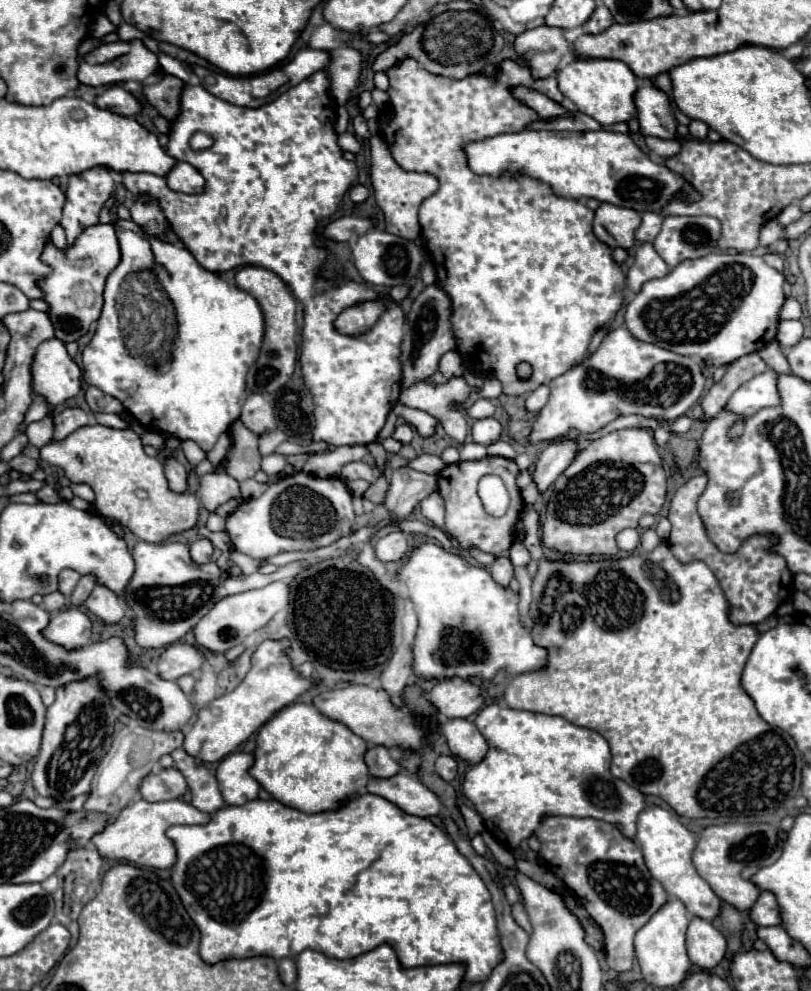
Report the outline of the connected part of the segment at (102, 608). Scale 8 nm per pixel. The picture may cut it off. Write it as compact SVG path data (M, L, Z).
M95 586L95 590L85 600L85 606L89 612L93 612L97 618L101 618L107 624L117 624L125 616L121 600L105 586Z

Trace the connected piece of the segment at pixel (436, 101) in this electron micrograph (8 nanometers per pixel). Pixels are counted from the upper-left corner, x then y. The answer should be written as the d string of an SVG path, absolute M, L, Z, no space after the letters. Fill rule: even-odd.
M405 58L401 64L395 64L391 66L387 72L387 78L389 78L389 102L387 106L381 110L379 114L379 138L387 144L387 148L391 150L393 154L393 160L407 172L429 172L433 176L437 176L439 180L439 190L425 198L421 202L421 208L419 208L419 224L421 224L421 240L423 240L423 246L437 270L437 286L441 290L447 292L447 296L451 298L451 326L453 326L453 334L455 334L455 340L457 340L457 352L461 354L463 362L477 374L483 374L483 376L493 376L501 382L503 386L503 394L507 396L521 396L525 392L533 392L537 390L539 386L543 384L549 384L551 380L563 376L567 370L571 370L573 366L577 366L579 362L583 362L583 358L587 356L587 350L589 350L589 342L591 342L591 336L593 332L599 328L599 326L611 326L611 320L613 316L617 314L617 310L621 308L623 304L623 288L625 288L625 274L623 270L619 268L619 264L613 262L611 258L611 250L609 246L601 244L593 232L591 232L591 224L593 224L593 210L589 210L581 200L575 200L575 198L565 198L565 196L559 196L553 192L553 188L537 178L531 178L527 174L511 174L511 172L503 172L501 176L487 176L487 174L475 174L469 164L467 164L467 154L465 154L465 146L469 142L481 142L485 138L493 138L497 134L505 134L505 132L521 132L525 130L531 122L537 122L541 120L539 114L529 108L523 100L515 98L513 96L513 88L517 86L525 86L529 90L537 90L541 94L545 94L547 98L555 100L557 104L563 104L565 96L561 94L561 90L557 88L557 78L555 74L553 76L547 76L547 78L533 78L531 76L531 70L529 66L525 64L519 64L515 60L503 60L499 64L499 70L495 72L495 76L485 76L485 74L471 74L463 80L453 80L453 78L445 78L445 76L437 76L437 74L431 74L427 70L423 70L417 60L413 58ZM519 362L529 362L533 366L533 376L531 380L523 382L517 378L515 374L515 366Z

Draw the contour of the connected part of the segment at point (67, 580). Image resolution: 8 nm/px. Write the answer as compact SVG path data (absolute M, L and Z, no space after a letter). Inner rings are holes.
M63 570L63 572L59 574L59 590L61 590L65 596L69 596L69 594L73 592L73 586L77 584L79 578L81 578L81 576L79 576L75 570Z

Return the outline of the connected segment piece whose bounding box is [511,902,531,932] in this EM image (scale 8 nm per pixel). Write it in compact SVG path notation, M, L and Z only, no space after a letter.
M517 902L517 904L513 904L513 906L511 906L511 910L513 910L513 918L515 918L515 922L517 922L525 932L529 932L529 930L531 930L531 926L529 926L529 920L527 920L527 914L525 914L523 904L521 904L521 902Z

